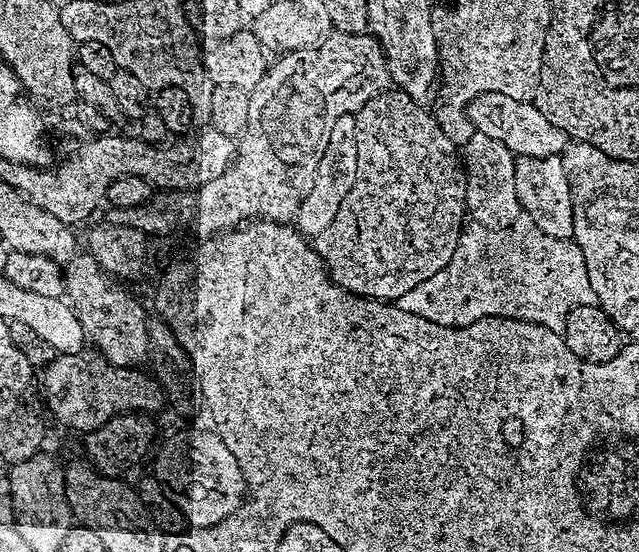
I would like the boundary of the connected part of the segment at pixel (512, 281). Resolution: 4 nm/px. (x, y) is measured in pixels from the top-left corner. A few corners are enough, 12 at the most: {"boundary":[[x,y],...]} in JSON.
{"boundary":[[525,212],[466,222],[451,261],[395,301],[437,325],[564,332],[595,304],[574,240]]}

